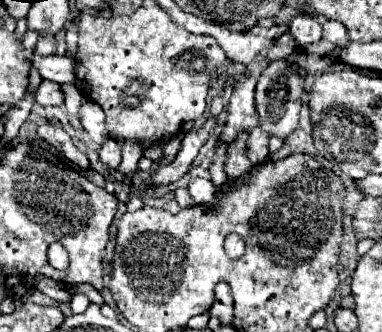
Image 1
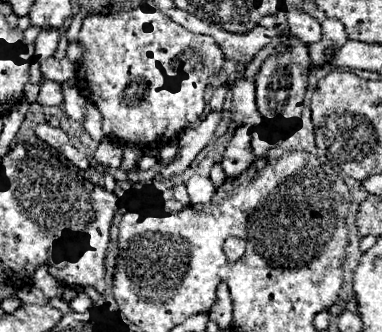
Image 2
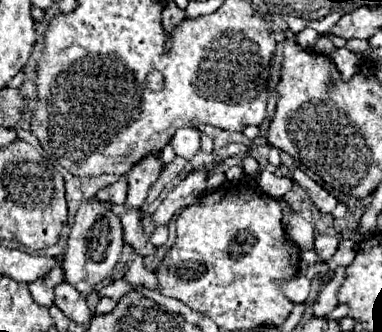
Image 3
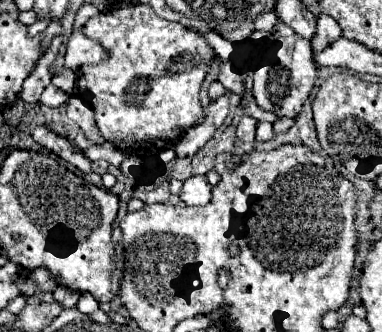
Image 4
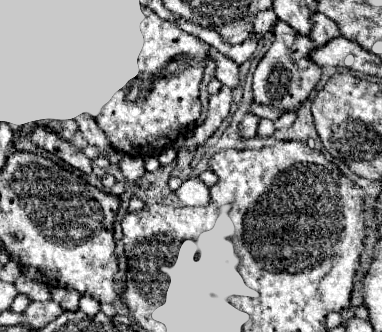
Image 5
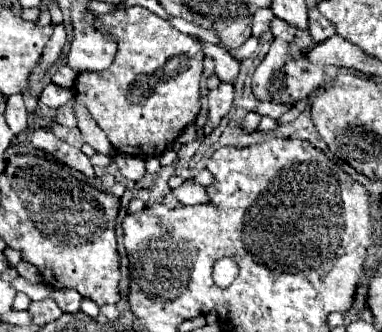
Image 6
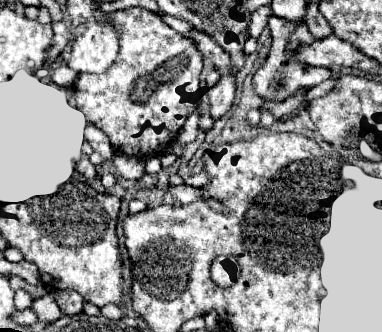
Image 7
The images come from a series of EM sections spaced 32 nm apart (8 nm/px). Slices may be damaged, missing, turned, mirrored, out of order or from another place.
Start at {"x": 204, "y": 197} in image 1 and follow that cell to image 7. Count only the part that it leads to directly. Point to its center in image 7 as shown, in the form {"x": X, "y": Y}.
{"x": 186, "y": 195}

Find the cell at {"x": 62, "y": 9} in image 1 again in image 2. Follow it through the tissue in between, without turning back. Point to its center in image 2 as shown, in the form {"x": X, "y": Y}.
{"x": 52, "y": 9}

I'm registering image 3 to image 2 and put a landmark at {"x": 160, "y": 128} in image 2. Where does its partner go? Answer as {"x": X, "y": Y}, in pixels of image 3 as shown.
{"x": 219, "y": 206}

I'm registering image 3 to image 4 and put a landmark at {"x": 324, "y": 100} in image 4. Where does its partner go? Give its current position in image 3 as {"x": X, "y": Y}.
{"x": 54, "y": 222}

